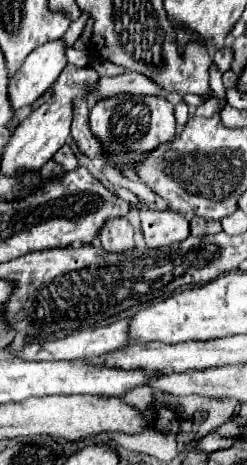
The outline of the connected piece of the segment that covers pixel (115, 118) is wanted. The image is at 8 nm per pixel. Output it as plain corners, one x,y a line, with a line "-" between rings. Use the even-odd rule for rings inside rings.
116,94
102,98
94,104
90,112
90,130
102,140
104,150
110,154
112,162
128,164
140,160
142,154
154,150
158,144
168,142
176,136
174,106
160,96
136,96
136,94

